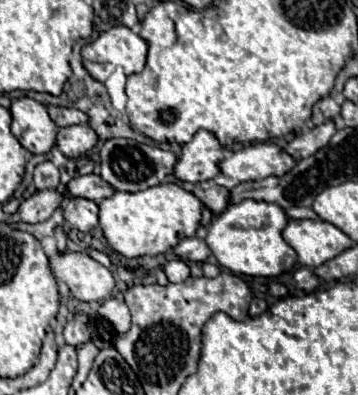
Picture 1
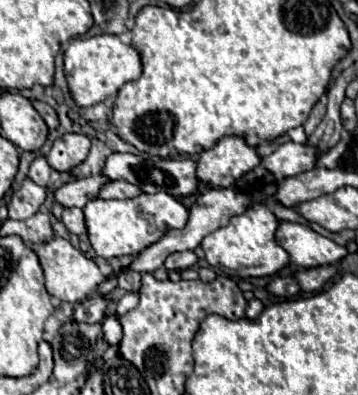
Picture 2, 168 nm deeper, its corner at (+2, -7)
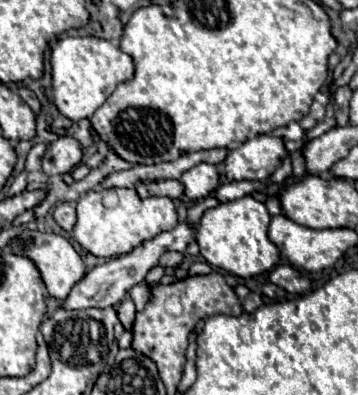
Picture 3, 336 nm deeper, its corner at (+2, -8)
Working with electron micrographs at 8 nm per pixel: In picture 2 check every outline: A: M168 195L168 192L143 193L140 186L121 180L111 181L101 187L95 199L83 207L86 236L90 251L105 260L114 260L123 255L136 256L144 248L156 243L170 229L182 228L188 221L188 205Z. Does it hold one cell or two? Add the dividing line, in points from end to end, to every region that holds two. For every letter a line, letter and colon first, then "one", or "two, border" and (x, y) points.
A: two, border (142, 192), (136, 196), (125, 198), (102, 198), (96, 196)

